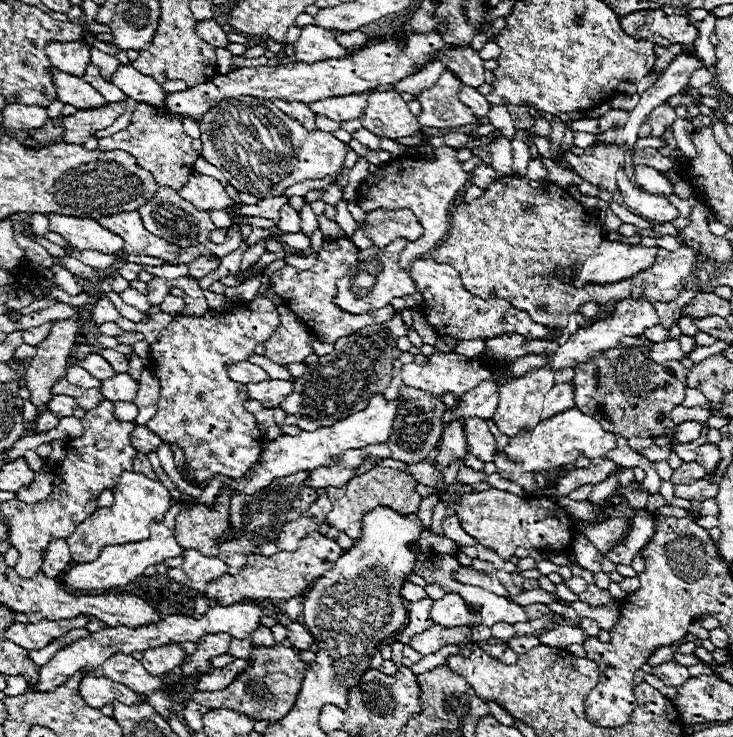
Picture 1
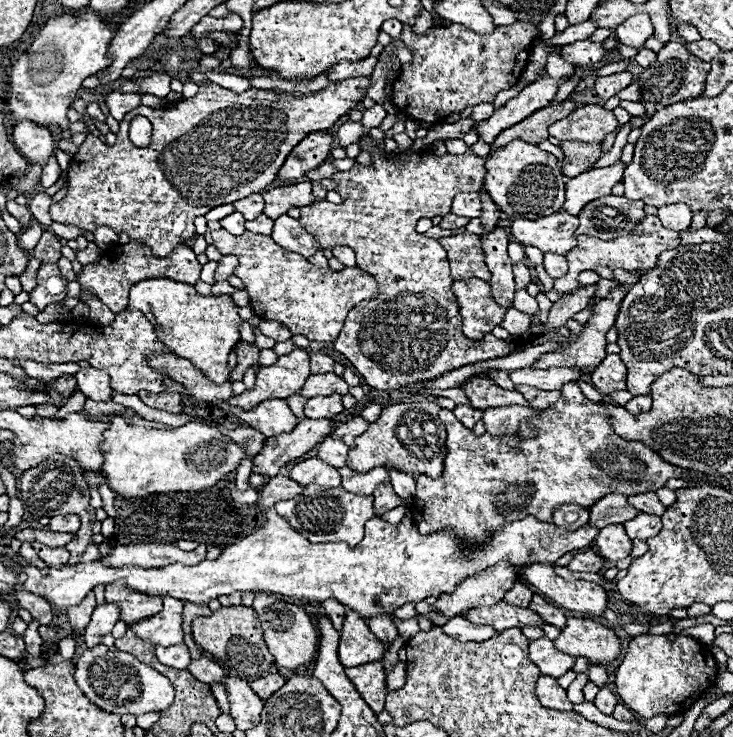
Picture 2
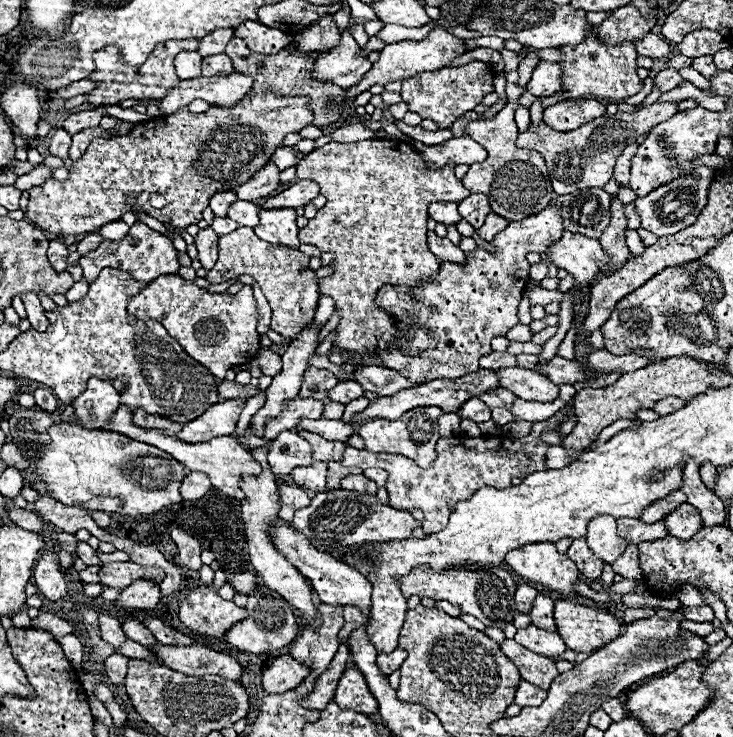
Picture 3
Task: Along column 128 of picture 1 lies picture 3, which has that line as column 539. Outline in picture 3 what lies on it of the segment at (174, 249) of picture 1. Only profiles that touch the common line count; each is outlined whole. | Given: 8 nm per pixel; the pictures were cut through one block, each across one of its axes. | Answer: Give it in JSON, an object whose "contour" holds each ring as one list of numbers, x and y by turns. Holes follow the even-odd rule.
{"contour":[[548,206,542,212,518,222,510,222,490,242,496,250,476,248,466,254,464,264,442,262,436,278,422,280,414,288,382,286,376,294,376,308,394,316,402,326,418,326,436,338,434,348,422,350,418,356,408,356,396,342,378,352,382,366,400,372,414,384,430,380,458,380,464,374,476,372,478,360,492,352,490,340,506,336,506,332,520,324,518,304,528,286,528,260,526,254,544,254,550,244,562,238,560,210]]}

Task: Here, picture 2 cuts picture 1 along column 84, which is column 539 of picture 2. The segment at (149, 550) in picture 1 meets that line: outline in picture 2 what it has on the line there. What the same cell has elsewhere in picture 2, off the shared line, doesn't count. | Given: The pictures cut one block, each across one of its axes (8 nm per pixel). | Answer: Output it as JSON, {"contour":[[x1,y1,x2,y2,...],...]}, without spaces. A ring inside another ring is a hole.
{"contour":[[526,564,524,578,566,610,596,616,606,610,606,592,602,586,586,580,564,580,552,564]]}

